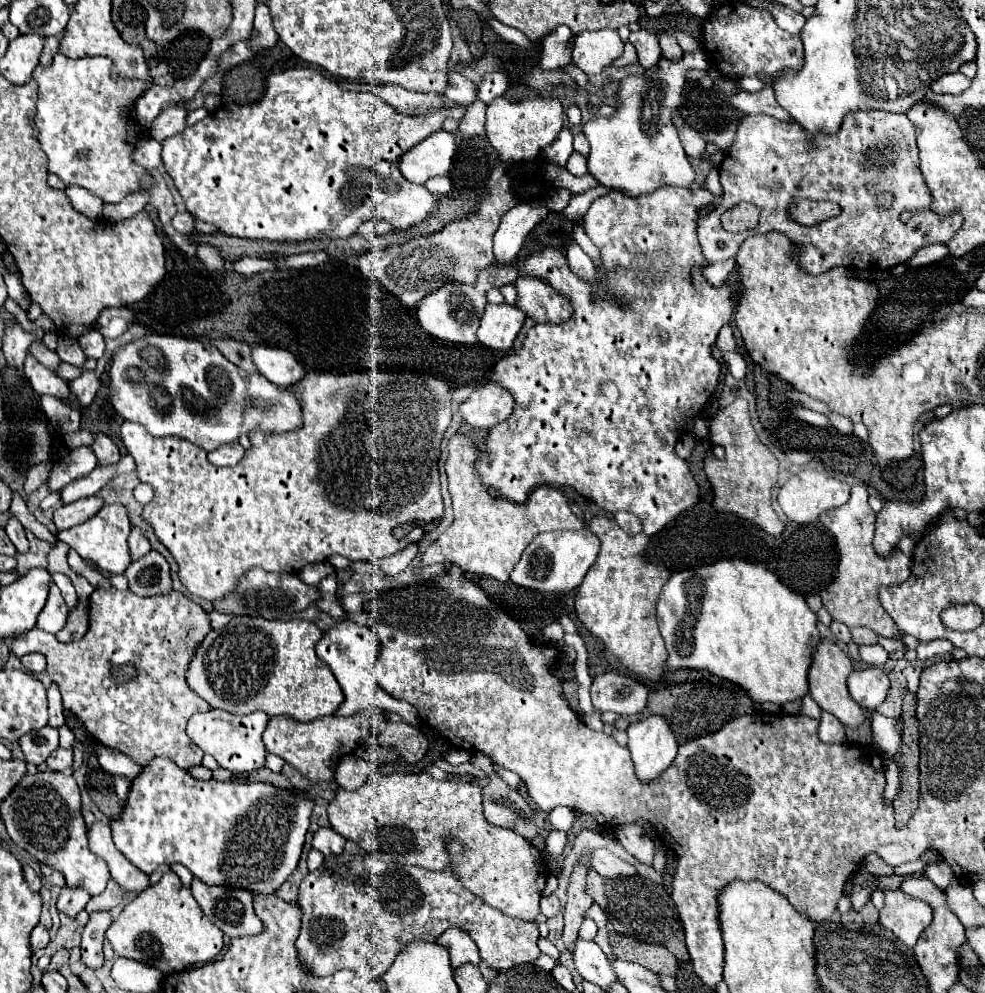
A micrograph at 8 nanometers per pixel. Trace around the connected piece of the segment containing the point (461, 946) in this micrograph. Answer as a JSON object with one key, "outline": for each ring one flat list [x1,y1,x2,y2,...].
{"outline":[[451,927,451,929,443,931,443,935,439,935,437,943,449,949,453,967,459,967,463,963,471,963,471,965,481,963,479,949,475,947,473,939,465,931,459,931,459,927]]}

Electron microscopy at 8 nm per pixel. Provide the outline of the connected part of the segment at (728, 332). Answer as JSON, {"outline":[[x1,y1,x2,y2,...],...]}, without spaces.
{"outline":[[725,325,725,327,721,328,717,337,716,345,721,355,723,355,723,353,727,353,727,351,741,353,741,349,737,347,737,343,735,343,735,339,733,339,733,332,729,325]]}

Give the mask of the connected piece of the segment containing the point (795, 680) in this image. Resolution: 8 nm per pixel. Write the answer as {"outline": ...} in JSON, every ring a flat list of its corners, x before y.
{"outline":[[723,559,723,561,717,561,717,563,711,563,711,565,705,565,705,567,695,567,695,569,687,571,687,573,679,573,679,575,669,577,669,581,663,585,661,597,657,601,657,623,659,623,659,631,661,631,663,639,665,639,667,653,669,653,667,669,681,669,681,667,683,669,707,669,707,671,715,673,717,677,721,677,721,679,729,679,729,681,741,685,759,703,771,701,771,703,783,705,787,701,795,701,795,699,801,699,801,697,807,695,807,669,811,665,813,647,821,639,819,631,817,631,817,625,815,625,817,617,815,617,815,613,809,609,807,601,799,593,785,587,763,565,753,565,753,563,747,563,747,561,741,561,741,559]]}

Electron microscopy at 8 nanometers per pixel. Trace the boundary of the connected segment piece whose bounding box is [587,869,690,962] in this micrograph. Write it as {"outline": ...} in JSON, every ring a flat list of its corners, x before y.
{"outline":[[591,869,587,875,587,893,593,897,595,903,601,905,601,909,605,911,605,915,609,917,609,923,617,933,631,935,647,943,659,943,667,947,680,962,690,960,685,945,685,935,683,935,683,923,679,919,675,903,671,901,663,885,653,883,651,879,645,879,639,875,607,879]]}

